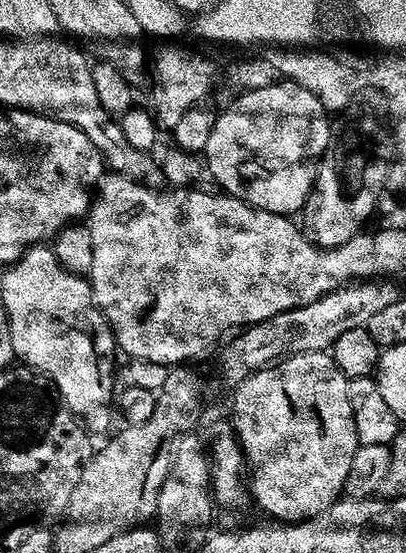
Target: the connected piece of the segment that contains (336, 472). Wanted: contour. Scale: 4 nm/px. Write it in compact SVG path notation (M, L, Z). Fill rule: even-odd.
M314 351L290 355L288 359L254 371L234 388L230 426L249 468L249 495L265 514L272 515L267 516L272 520L300 523L312 519L338 503L344 494L349 464L360 445L353 425L353 409L349 409L347 381L328 352Z

